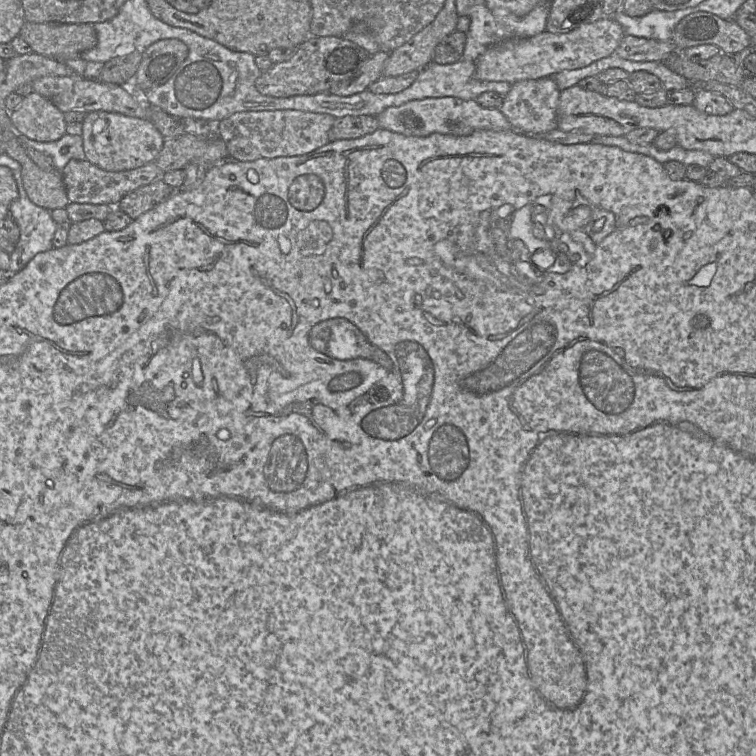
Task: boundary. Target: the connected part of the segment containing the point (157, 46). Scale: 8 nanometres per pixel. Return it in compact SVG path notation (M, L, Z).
M163 39L147 47L132 86L139 92L164 84L188 56L187 45L179 39Z

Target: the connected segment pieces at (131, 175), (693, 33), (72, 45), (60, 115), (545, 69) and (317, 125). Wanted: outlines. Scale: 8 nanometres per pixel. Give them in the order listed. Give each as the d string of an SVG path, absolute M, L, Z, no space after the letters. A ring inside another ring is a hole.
M71 159L61 170L70 202L108 204L111 206L116 206L125 195L133 190L160 179L163 173L154 162L147 163L135 169L114 172L103 170L87 159Z
M695 12L675 27L672 42L678 50L712 44L733 56L752 45L751 36L734 19L724 20L710 12Z
M25 22L19 33L33 52L66 61L97 45L97 33L92 23Z
M34 91L11 111L10 120L18 134L39 142L56 141L66 133L64 113Z
M604 16L566 33L544 30L532 37L508 39L490 46L476 60L475 76L482 81L508 82L512 85L522 80L540 79L564 70L583 68L613 54L624 36L622 26L612 16Z
M299 110L237 112L217 123L218 137L225 142L229 158L233 160L247 162L259 158L297 156L329 142L328 132L335 119L329 114Z

